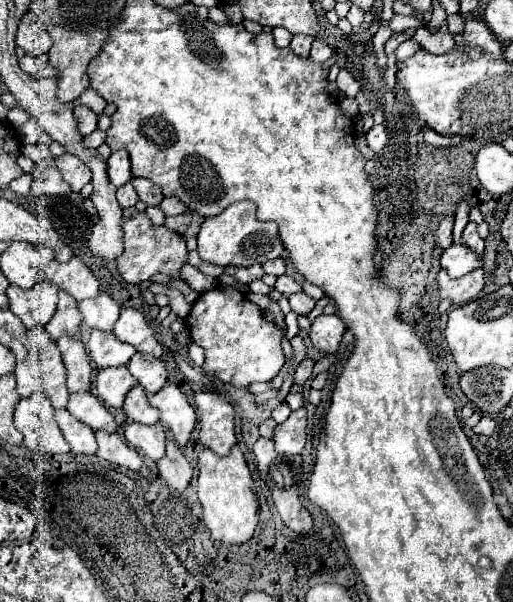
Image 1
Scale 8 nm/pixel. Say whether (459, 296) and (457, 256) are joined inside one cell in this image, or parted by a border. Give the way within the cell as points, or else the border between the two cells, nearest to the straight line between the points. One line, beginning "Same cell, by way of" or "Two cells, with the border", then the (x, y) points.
Two cells, with the border (442, 268), (445, 268), (450, 278), (453, 279), (461, 278), (474, 270), (482, 269)

